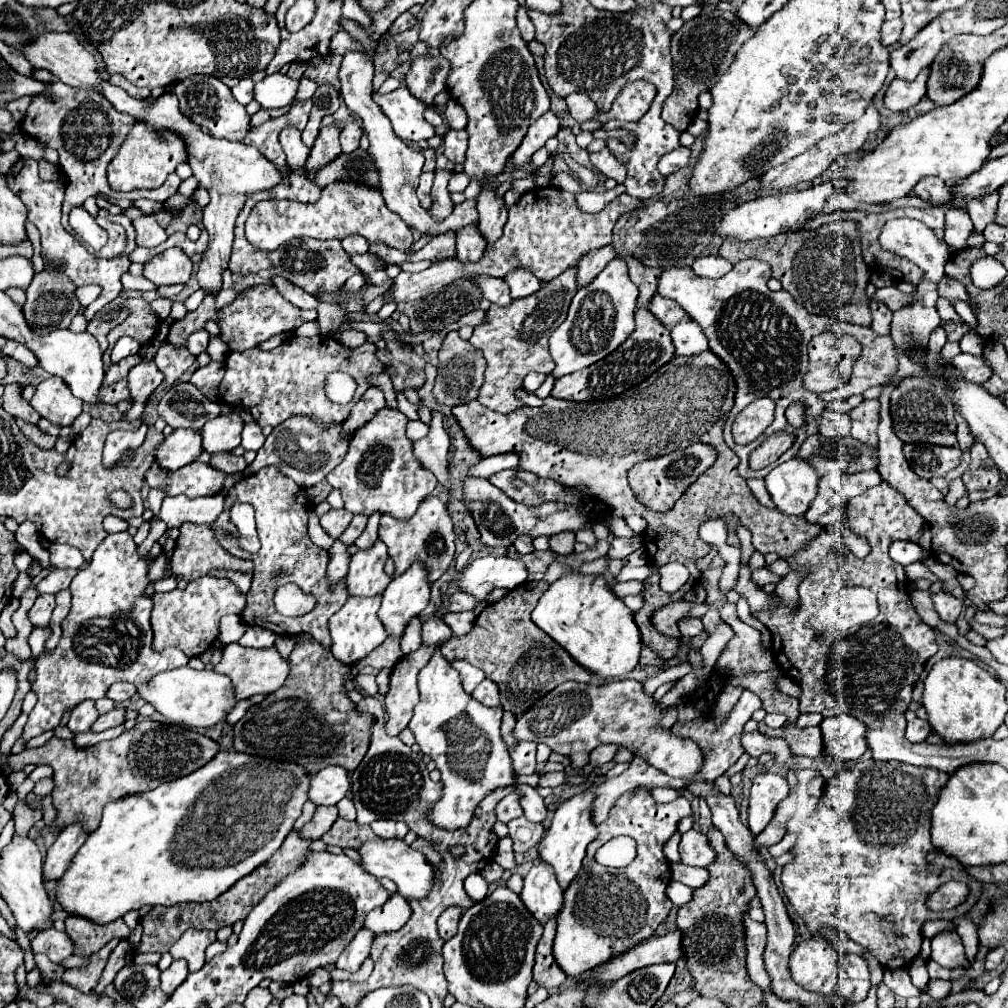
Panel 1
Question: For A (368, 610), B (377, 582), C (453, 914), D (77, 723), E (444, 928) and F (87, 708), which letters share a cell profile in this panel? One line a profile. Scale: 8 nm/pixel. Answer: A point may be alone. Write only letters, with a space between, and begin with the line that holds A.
A
B
C E
D F

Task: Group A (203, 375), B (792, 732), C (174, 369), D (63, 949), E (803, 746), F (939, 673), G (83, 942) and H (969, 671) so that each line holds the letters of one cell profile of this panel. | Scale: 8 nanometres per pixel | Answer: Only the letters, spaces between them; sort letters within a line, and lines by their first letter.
A
B E
C
D
F H
G

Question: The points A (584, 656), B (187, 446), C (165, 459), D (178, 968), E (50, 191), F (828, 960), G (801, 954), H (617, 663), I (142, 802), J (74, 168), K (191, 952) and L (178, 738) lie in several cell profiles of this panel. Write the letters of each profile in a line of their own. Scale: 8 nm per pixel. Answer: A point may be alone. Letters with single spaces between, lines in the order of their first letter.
A H
B C
D
E
F G
I
J
K
L

